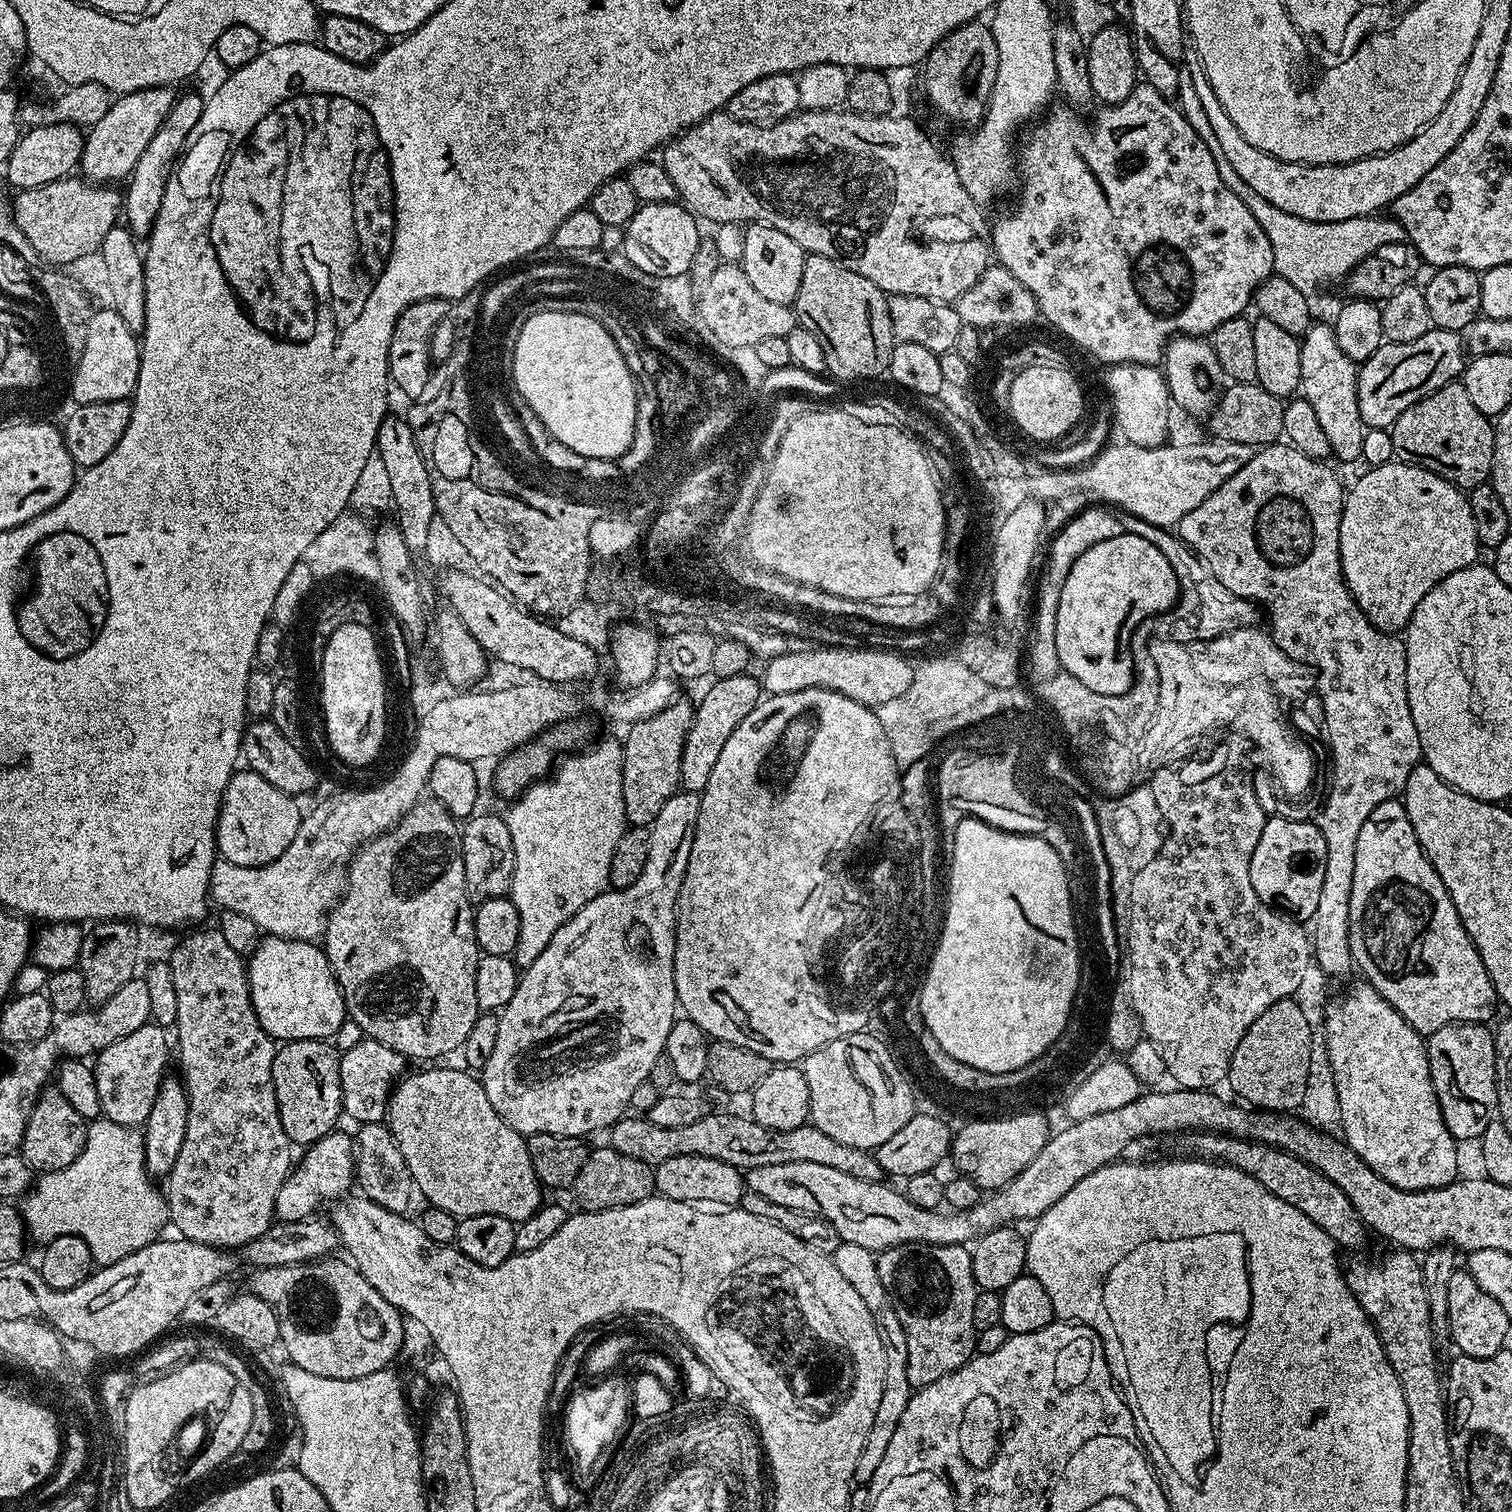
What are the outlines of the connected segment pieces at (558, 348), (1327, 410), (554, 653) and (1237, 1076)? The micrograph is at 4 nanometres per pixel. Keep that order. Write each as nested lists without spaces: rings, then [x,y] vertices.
[[[544,312],[534,314],[534,316],[530,317],[526,324],[522,326],[521,332],[518,334],[516,345],[514,346],[512,380],[516,386],[516,391],[518,391],[521,398],[529,404],[530,410],[538,414],[539,418],[541,418],[545,424],[546,430],[552,435],[552,438],[557,439],[558,442],[562,442],[563,446],[568,446],[570,449],[576,451],[580,458],[589,456],[590,458],[602,458],[603,460],[611,462],[615,460],[615,458],[623,455],[632,444],[632,436],[635,434],[636,381],[634,381],[631,371],[624,361],[619,346],[615,344],[615,339],[603,328],[596,318],[582,313]]]
[[[1313,323],[1306,333],[1301,337],[1299,354],[1300,392],[1303,399],[1310,402],[1310,406],[1317,415],[1321,429],[1325,431],[1326,440],[1330,442],[1332,456],[1344,462],[1356,462],[1360,460],[1362,450],[1362,438],[1366,431],[1361,421],[1361,414],[1358,411],[1357,402],[1357,363],[1343,354],[1342,348],[1338,346],[1335,329],[1328,323]]]
[[[445,571],[440,580],[440,592],[448,599],[447,607],[466,626],[470,635],[480,643],[485,653],[493,661],[510,666],[518,666],[522,671],[530,671],[537,680],[548,680],[552,684],[571,685],[572,680],[584,680],[596,672],[596,657],[598,652],[591,646],[579,641],[576,637],[564,634],[563,630],[555,623],[522,608],[515,603],[509,595],[505,594],[496,584],[481,578],[479,575],[471,576],[456,571]]]
[[[1292,998],[1274,1002],[1238,1042],[1228,1067],[1227,1087],[1232,1087],[1245,1105],[1268,1114],[1288,1114],[1299,1109],[1310,1069],[1310,1042],[1310,1025],[1301,1007]]]

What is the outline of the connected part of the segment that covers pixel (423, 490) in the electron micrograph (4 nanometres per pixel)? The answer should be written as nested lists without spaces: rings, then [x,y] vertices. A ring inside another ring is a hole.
[[[389,414],[385,416],[382,426],[378,426],[376,452],[382,458],[382,467],[386,468],[386,478],[389,479],[392,496],[391,503],[396,503],[395,523],[399,524],[402,538],[406,538],[408,549],[413,554],[423,553],[426,538],[429,536],[430,520],[437,513],[426,462],[416,447],[413,428],[408,425],[403,415]]]

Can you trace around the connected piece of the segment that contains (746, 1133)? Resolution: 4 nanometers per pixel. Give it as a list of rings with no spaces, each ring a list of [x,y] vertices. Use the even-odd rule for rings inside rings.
[[[712,1110],[691,1126],[665,1130],[662,1126],[654,1126],[654,1122],[643,1115],[628,1114],[612,1125],[610,1146],[622,1154],[630,1154],[630,1158],[638,1158],[653,1166],[675,1156],[718,1158],[718,1162],[726,1162],[741,1170],[758,1166],[783,1166],[786,1162],[815,1162],[818,1166],[834,1166],[834,1170],[842,1170],[842,1174],[850,1174],[850,1178],[877,1182],[885,1179],[886,1173],[869,1149],[837,1142],[822,1134],[822,1130],[810,1122],[794,1126],[794,1130],[770,1130],[757,1120],[744,1116]]]

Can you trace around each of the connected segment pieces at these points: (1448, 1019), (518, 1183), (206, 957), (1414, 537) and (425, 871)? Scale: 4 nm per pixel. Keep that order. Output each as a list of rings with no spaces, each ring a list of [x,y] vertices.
[[[1399,799],[1382,802],[1366,818],[1362,830],[1358,830],[1358,846],[1354,850],[1354,886],[1350,886],[1350,950],[1352,959],[1357,969],[1364,971],[1363,979],[1376,988],[1378,994],[1382,996],[1413,1027],[1413,1030],[1421,1034],[1431,1034],[1442,1030],[1442,1026],[1447,1024],[1484,1024],[1495,1014],[1498,1009],[1498,997],[1490,974],[1474,946],[1474,942],[1468,936],[1468,931],[1464,928],[1460,920],[1458,910],[1442,882],[1442,878],[1434,870],[1434,866],[1428,861],[1428,856],[1422,850],[1418,838],[1414,834],[1414,826],[1406,814],[1403,803]]]
[[[424,1066],[421,1072],[409,1071],[397,1083],[392,1090],[392,1096],[388,1099],[388,1115],[386,1123],[388,1129],[392,1131],[392,1136],[398,1142],[398,1150],[402,1150],[402,1158],[406,1158],[406,1166],[412,1175],[412,1182],[417,1193],[420,1192],[428,1199],[427,1203],[433,1208],[441,1208],[446,1210],[451,1216],[463,1218],[465,1216],[473,1216],[474,1214],[498,1214],[502,1218],[513,1222],[521,1222],[530,1218],[540,1209],[542,1199],[542,1185],[540,1179],[534,1174],[534,1166],[530,1162],[530,1154],[528,1153],[528,1141],[521,1136],[519,1132],[515,1132],[509,1124],[498,1114],[498,1110],[494,1110],[494,1106],[490,1106],[490,1098],[486,1098],[486,1090],[483,1083],[479,1079],[476,1080],[471,1071],[463,1070],[459,1072],[456,1068],[436,1068],[440,1066]]]
[[[208,928],[205,932],[196,932],[179,941],[170,953],[170,963],[174,976],[175,993],[178,996],[178,1014],[174,1025],[174,1044],[180,1047],[180,1072],[184,1088],[188,1092],[188,1121],[186,1122],[186,1139],[182,1141],[182,1150],[178,1154],[178,1162],[174,1162],[174,1170],[166,1177],[166,1199],[168,1202],[168,1215],[171,1227],[176,1227],[185,1240],[202,1242],[211,1248],[225,1250],[240,1250],[254,1238],[266,1234],[266,1230],[274,1222],[276,1214],[276,1199],[278,1190],[282,1190],[284,1181],[288,1179],[289,1172],[294,1167],[292,1151],[294,1145],[286,1130],[282,1130],[282,1118],[278,1114],[278,1102],[274,1094],[274,1078],[272,1077],[272,1063],[276,1057],[277,1041],[262,1030],[258,1022],[258,1014],[254,1014],[254,1006],[248,989],[248,974],[246,960],[243,955],[235,952],[233,947],[215,928]]]
[[[1389,462],[1377,468],[1368,468],[1365,473],[1365,476],[1357,478],[1356,485],[1353,488],[1349,487],[1347,489],[1344,497],[1344,509],[1340,519],[1340,565],[1342,566],[1342,574],[1344,575],[1348,592],[1354,598],[1356,605],[1362,610],[1362,614],[1366,614],[1368,621],[1378,630],[1396,634],[1401,630],[1407,629],[1418,602],[1422,602],[1422,598],[1426,598],[1426,594],[1430,594],[1430,590],[1435,584],[1442,582],[1442,578],[1454,574],[1454,570],[1462,570],[1466,566],[1476,563],[1476,549],[1478,545],[1476,542],[1476,531],[1474,530],[1474,514],[1470,514],[1467,495],[1457,488],[1452,481],[1444,480],[1438,474],[1434,474],[1425,468],[1420,468],[1417,464]]]
[[[421,799],[401,820],[388,832],[375,836],[368,841],[352,858],[348,865],[348,887],[346,894],[341,896],[339,904],[332,909],[328,926],[324,929],[322,947],[328,956],[334,978],[344,995],[344,1011],[347,1019],[358,1022],[362,1026],[365,1037],[369,1040],[382,1042],[382,1046],[390,1046],[398,1054],[402,1054],[409,1061],[436,1062],[439,1056],[447,1052],[463,1049],[466,1034],[474,1027],[476,1019],[482,1015],[478,1006],[478,998],[474,995],[474,974],[478,970],[481,951],[476,944],[474,934],[474,904],[464,881],[464,847],[460,841],[462,828],[457,817],[451,816],[445,808],[434,799]]]

